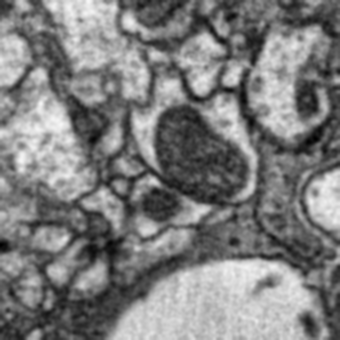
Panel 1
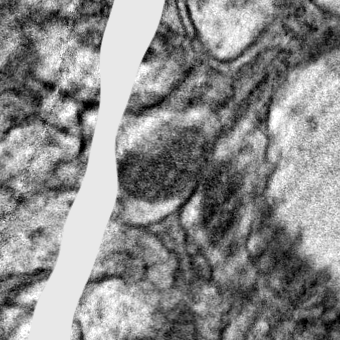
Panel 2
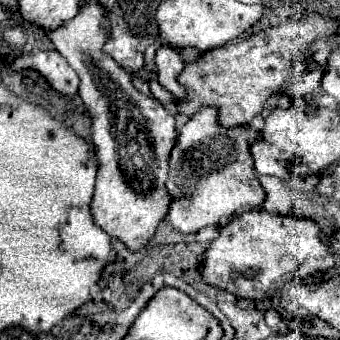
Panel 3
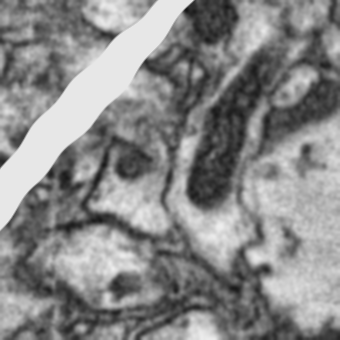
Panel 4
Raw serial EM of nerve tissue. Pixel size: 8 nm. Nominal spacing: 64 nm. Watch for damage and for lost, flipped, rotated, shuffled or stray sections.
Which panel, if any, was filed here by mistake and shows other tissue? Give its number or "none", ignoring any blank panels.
none

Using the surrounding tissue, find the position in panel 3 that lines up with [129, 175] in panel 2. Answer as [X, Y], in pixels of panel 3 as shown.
[229, 152]

